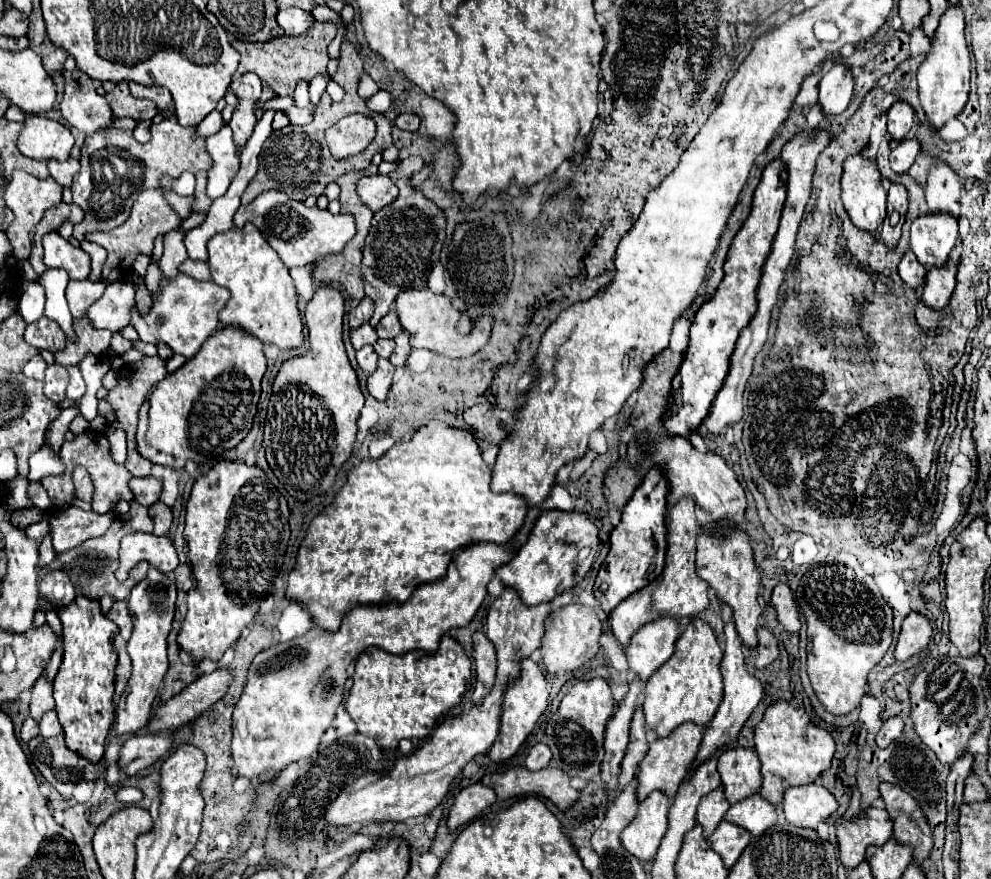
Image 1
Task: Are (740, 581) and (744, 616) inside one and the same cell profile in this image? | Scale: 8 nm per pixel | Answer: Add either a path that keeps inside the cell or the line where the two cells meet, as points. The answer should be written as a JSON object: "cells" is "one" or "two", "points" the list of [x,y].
{"cells":"one","points":[[742,598]]}

